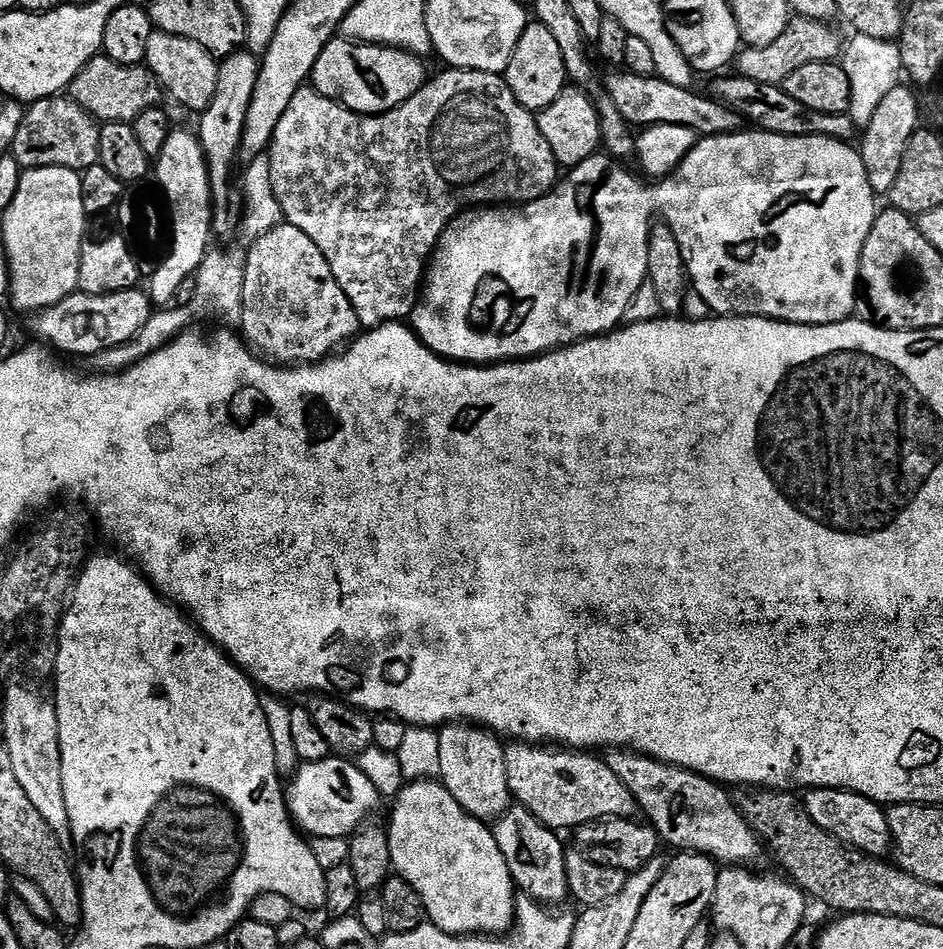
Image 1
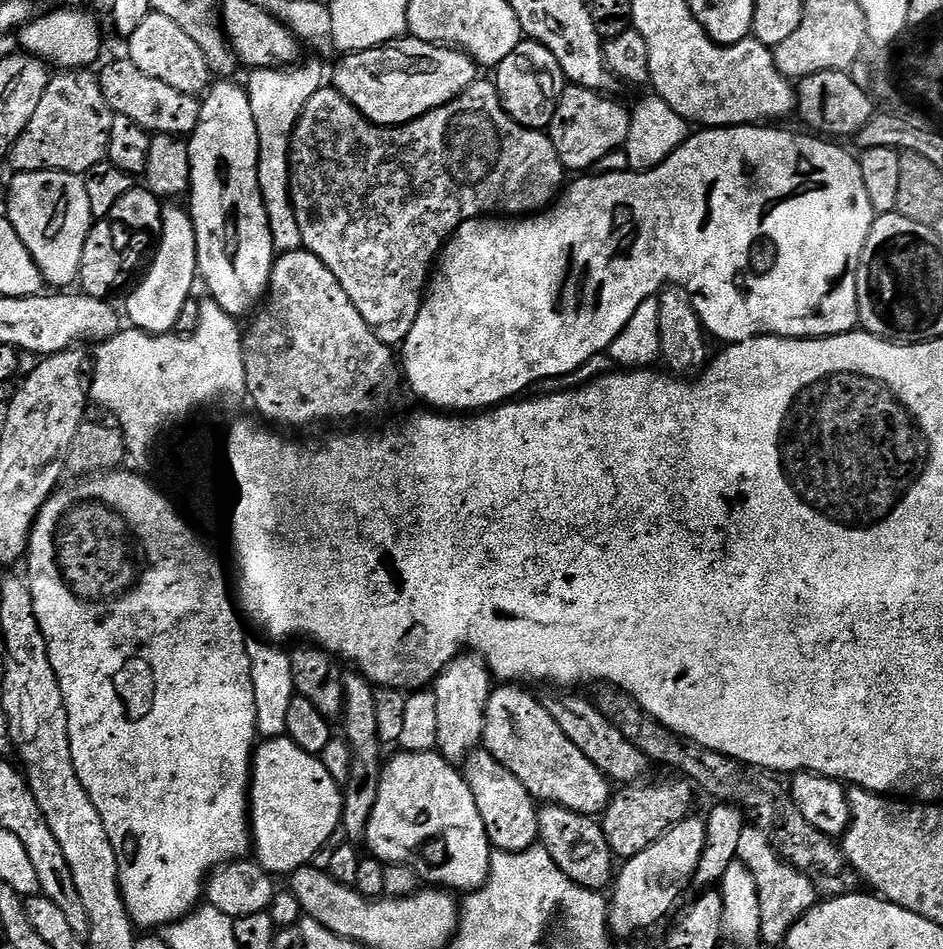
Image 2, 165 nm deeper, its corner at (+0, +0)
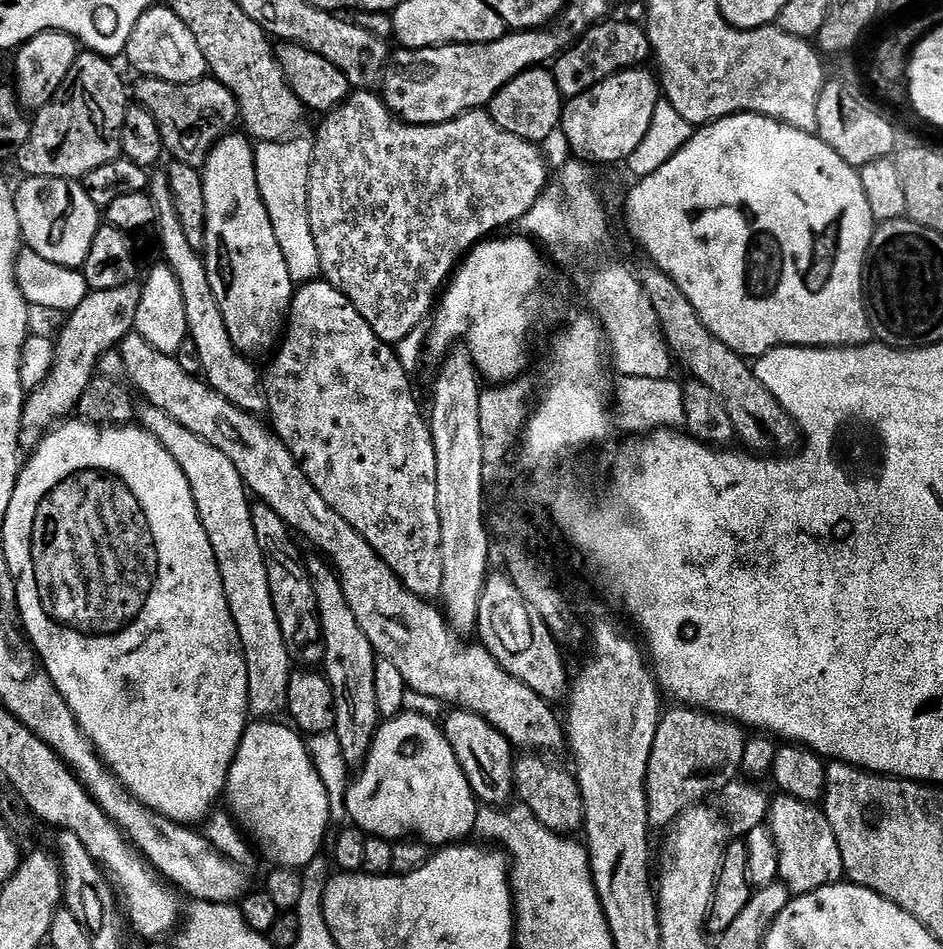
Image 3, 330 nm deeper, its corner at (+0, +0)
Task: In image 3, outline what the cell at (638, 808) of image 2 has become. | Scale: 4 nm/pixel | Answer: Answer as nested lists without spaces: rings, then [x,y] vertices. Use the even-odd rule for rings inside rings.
[[[676,706],[673,709],[673,712],[665,711],[660,717],[658,734],[654,738],[648,763],[648,822],[653,829],[671,829],[683,812],[703,805],[707,801],[704,799],[708,792],[723,793],[725,786],[733,783],[742,772],[746,732],[741,725],[725,720],[723,716],[714,716],[710,712],[687,706]]]

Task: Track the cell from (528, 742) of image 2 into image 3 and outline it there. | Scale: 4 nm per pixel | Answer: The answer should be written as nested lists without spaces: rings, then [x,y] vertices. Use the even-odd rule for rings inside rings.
[[[132,331],[131,334],[125,339],[120,341],[118,345],[118,351],[121,356],[121,361],[124,363],[123,375],[130,381],[131,387],[135,389],[141,397],[145,396],[147,403],[151,407],[162,410],[170,418],[174,418],[174,422],[178,422],[182,426],[186,426],[186,430],[190,430],[190,434],[198,434],[206,442],[210,442],[210,446],[214,446],[218,450],[222,450],[222,454],[226,454],[226,458],[230,458],[230,462],[234,462],[234,470],[238,470],[238,474],[242,478],[244,487],[248,489],[249,493],[259,503],[270,506],[272,510],[280,518],[282,522],[286,522],[288,527],[292,529],[293,533],[297,537],[305,536],[310,543],[316,548],[321,548],[323,555],[327,557],[329,561],[334,565],[340,581],[342,582],[342,590],[346,594],[346,602],[350,602],[350,610],[354,610],[354,618],[358,618],[358,626],[362,626],[362,634],[366,634],[366,638],[370,638],[370,646],[374,646],[377,657],[381,660],[389,660],[394,662],[394,666],[398,666],[398,671],[402,674],[402,678],[406,678],[409,689],[417,692],[418,694],[430,694],[430,698],[438,698],[441,702],[448,706],[455,706],[457,709],[465,712],[473,712],[478,714],[482,718],[486,718],[486,722],[490,722],[490,726],[494,726],[494,730],[498,730],[504,737],[506,737],[510,743],[512,743],[513,749],[516,750],[544,750],[540,748],[564,748],[566,744],[566,728],[558,717],[552,713],[553,705],[549,701],[543,700],[538,694],[534,694],[534,690],[530,690],[530,686],[526,686],[522,682],[518,682],[518,678],[514,678],[514,674],[510,674],[502,665],[497,662],[493,656],[490,655],[487,648],[479,642],[473,642],[473,644],[464,645],[459,635],[452,631],[452,625],[448,623],[445,613],[440,612],[435,608],[435,603],[429,602],[427,599],[415,596],[413,592],[409,592],[405,588],[404,583],[396,577],[395,572],[388,565],[384,559],[376,555],[376,551],[370,546],[370,542],[366,542],[366,538],[362,538],[362,534],[358,534],[358,530],[354,530],[354,526],[350,526],[350,522],[346,522],[346,518],[342,518],[342,514],[338,514],[330,507],[326,502],[326,498],[322,498],[322,494],[318,494],[318,490],[314,490],[314,486],[310,482],[310,478],[306,478],[306,474],[300,469],[300,463],[294,458],[294,454],[290,454],[290,450],[285,444],[280,441],[279,436],[276,435],[275,431],[267,423],[264,424],[259,415],[242,410],[238,406],[234,406],[234,402],[230,402],[226,398],[222,398],[222,394],[218,394],[213,388],[210,387],[199,375],[192,375],[182,370],[182,366],[179,365],[176,356],[168,356],[162,350],[158,350],[150,343],[147,336],[141,336],[139,332]]]

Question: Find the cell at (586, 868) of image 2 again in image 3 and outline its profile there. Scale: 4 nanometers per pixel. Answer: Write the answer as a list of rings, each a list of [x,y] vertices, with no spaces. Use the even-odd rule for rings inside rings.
[[[524,754],[515,761],[514,778],[516,779],[515,795],[519,803],[527,806],[534,813],[534,818],[546,826],[546,830],[557,832],[559,836],[575,837],[584,827],[584,799],[580,784],[576,781],[575,775],[571,771],[567,772],[564,768],[559,768],[556,764],[551,764],[548,760],[543,760],[540,754]]]

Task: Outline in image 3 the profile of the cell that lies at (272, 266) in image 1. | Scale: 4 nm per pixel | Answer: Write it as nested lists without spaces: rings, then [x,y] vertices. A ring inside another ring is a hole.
[[[317,278],[295,289],[288,309],[286,331],[283,333],[282,343],[275,349],[272,358],[272,365],[269,366],[268,372],[266,368],[262,376],[264,392],[268,395],[267,413],[270,417],[272,416],[270,424],[280,441],[290,450],[290,454],[294,454],[294,458],[300,463],[300,469],[306,474],[306,478],[310,478],[314,490],[318,490],[318,494],[326,498],[330,507],[338,514],[342,514],[342,518],[346,518],[346,522],[350,522],[350,526],[354,526],[354,530],[358,530],[358,534],[362,534],[366,542],[370,542],[376,555],[388,563],[409,592],[421,598],[436,598],[432,596],[438,595],[439,592],[441,595],[445,591],[446,581],[444,579],[444,534],[438,510],[438,458],[434,454],[434,438],[429,421],[425,413],[424,416],[420,413],[420,404],[416,401],[415,390],[412,389],[413,377],[402,366],[395,347],[387,344],[382,338],[378,338],[378,334],[374,334],[370,322],[366,322],[366,318],[358,314],[358,310],[352,305],[350,298],[346,298],[346,294],[342,294],[327,280]]]

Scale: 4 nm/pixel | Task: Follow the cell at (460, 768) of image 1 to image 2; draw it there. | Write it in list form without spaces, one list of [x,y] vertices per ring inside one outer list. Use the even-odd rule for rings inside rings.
[[[468,650],[456,656],[440,671],[434,681],[434,691],[438,702],[438,742],[436,748],[441,756],[445,756],[451,764],[459,765],[468,759],[468,753],[477,751],[484,739],[484,719],[486,718],[486,702],[494,687],[494,677],[488,670],[488,663],[475,652]]]

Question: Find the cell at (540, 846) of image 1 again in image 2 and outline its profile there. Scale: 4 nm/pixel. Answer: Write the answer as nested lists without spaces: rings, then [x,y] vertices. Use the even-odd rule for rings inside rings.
[[[483,750],[470,752],[468,759],[463,763],[462,771],[464,781],[474,794],[474,803],[478,806],[478,814],[482,814],[482,826],[486,826],[486,834],[493,849],[502,852],[521,852],[533,847],[539,841],[537,801],[533,800],[532,795],[526,790],[526,786],[522,786],[522,782],[518,782],[518,778],[514,778],[514,774],[510,774],[510,770],[506,770],[506,766],[502,766],[502,762],[498,762],[498,758],[494,758]]]

